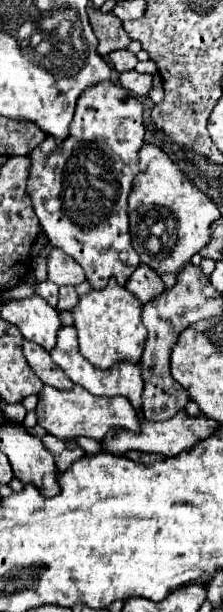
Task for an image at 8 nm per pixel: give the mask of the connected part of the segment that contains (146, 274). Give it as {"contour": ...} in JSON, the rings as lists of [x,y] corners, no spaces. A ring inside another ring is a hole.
{"contour":[[[139,263],[135,273],[127,279],[125,289],[129,289],[139,301],[149,301],[151,297],[155,297],[157,293],[163,291],[163,281],[153,269]]]}

